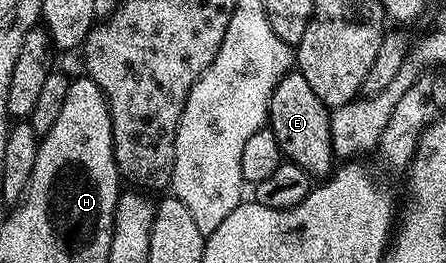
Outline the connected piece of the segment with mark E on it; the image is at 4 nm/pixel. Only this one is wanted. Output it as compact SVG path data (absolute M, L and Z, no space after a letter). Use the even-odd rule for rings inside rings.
M292 69L281 77L271 98L267 122L273 137L277 137L279 148L290 162L301 165L313 177L331 174L336 162L335 151L331 147L331 117L326 103L322 103L309 89L309 81L297 69Z

